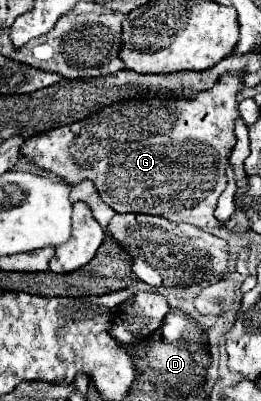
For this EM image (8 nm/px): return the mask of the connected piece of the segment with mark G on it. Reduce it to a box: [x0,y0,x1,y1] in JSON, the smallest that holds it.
[21,74,241,228]

